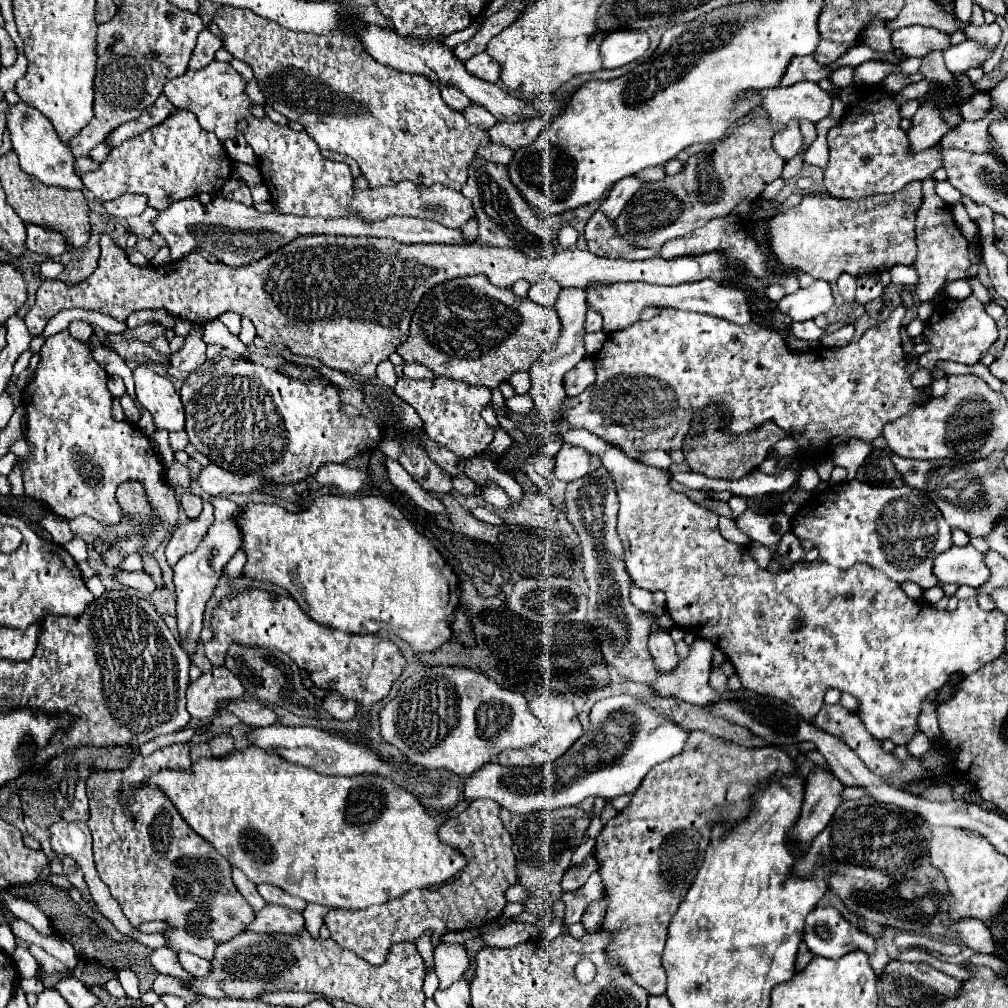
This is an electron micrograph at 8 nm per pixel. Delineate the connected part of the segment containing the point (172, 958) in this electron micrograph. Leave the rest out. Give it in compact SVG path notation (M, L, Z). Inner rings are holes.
M155 948L149 956L151 962L157 962L157 972L161 974L171 974L175 978L179 978L181 982L187 982L191 978L191 974L187 974L179 962L177 962L177 954L169 948Z

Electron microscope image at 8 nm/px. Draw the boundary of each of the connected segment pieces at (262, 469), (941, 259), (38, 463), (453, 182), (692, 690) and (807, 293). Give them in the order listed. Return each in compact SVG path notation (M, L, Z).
M221 358L191 372L179 390L185 406L189 442L213 464L239 474L263 474L275 484L293 484L315 476L321 464L347 462L361 452L373 452L381 442L379 422L369 416L347 416L339 410L339 394L329 380L295 380L251 360Z
M923 180L923 204L917 212L917 260L915 260L915 270L919 274L919 282L915 286L915 294L921 302L933 300L935 296L941 294L945 286L945 276L953 266L959 268L969 268L969 252L967 252L967 238L961 234L961 230L955 226L951 208L937 196L935 192L935 180Z
M67 330L49 336L45 346L39 352L41 362L35 370L33 380L23 390L23 406L27 412L27 430L25 440L29 444L29 456L25 462L17 462L23 470L25 494L33 500L45 502L57 516L71 520L77 516L91 516L103 526L115 526L123 520L123 508L115 500L115 490L123 482L141 482L145 486L149 504L153 508L151 530L143 532L143 536L131 536L125 542L125 548L111 548L111 544L103 544L101 538L95 538L93 550L103 558L105 566L117 568L121 566L127 554L153 554L157 546L171 534L179 520L179 504L175 500L175 490L165 484L165 468L159 460L157 452L151 446L151 440L141 432L139 426L131 422L117 422L111 418L111 392L107 390L107 372L93 360L85 342L75 340Z
M219 6L213 14L213 24L225 36L223 48L231 52L233 58L251 66L255 80L265 94L265 102L285 118L303 124L305 132L315 138L321 150L353 158L369 182L369 188L393 186L401 180L409 180L421 186L439 182L453 190L461 190L467 182L467 170L477 148L491 142L487 130L475 128L461 112L451 110L443 102L439 88L433 86L427 76L407 76L405 72L395 72L393 68L371 60L371 56L363 52L363 44L359 44L355 36L347 36L347 32L329 32L327 36L291 32L267 18L247 12L247 8L239 10L231 6Z
M697 640L691 646L689 658L681 660L673 674L667 674L667 680L657 680L653 684L653 696L663 698L671 694L683 694L683 700L689 704L715 704L727 694L715 692L709 686L713 644L705 640Z
M815 280L811 286L799 288L797 292L781 298L777 306L795 322L803 322L815 318L817 314L825 314L833 306L833 294L829 282Z

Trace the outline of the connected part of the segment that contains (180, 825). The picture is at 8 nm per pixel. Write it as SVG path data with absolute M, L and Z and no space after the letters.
M189 744L165 746L149 756L135 756L123 770L93 770L87 778L89 796L89 820L87 826L93 836L93 856L99 878L109 886L111 896L119 902L121 910L133 926L149 920L161 920L173 928L183 928L191 936L207 936L217 944L241 934L251 920L255 920L253 908L243 900L231 880L231 864L197 832L185 824L177 808L171 806L163 790L147 784L151 772L159 770L185 770L189 768Z

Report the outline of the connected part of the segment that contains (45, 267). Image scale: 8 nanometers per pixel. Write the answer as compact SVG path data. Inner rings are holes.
M52 260L44 261L40 266L41 274L47 279L55 279L64 268L62 263Z

